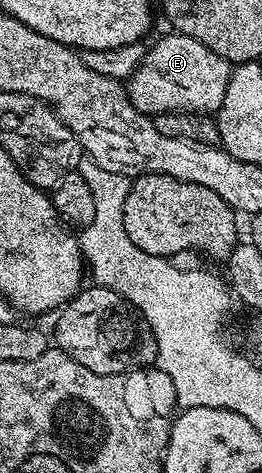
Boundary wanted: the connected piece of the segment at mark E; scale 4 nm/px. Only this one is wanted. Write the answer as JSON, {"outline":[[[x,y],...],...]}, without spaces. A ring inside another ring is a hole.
{"outline":[[[168,34],[145,53],[143,62],[127,81],[129,101],[146,114],[159,112],[204,112],[213,114],[227,94],[231,65],[207,50],[203,42],[180,34]]]}

